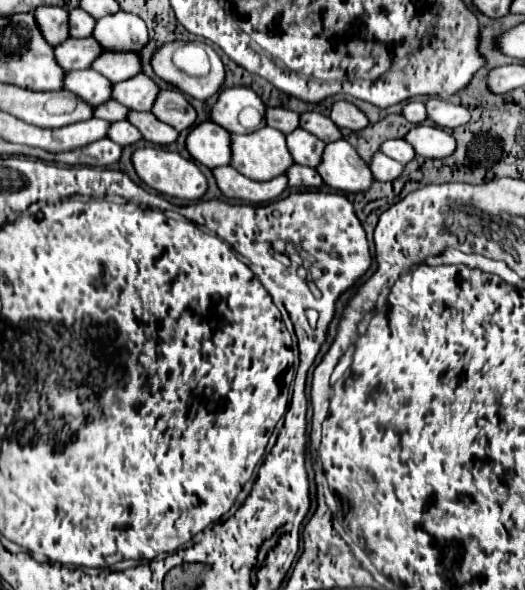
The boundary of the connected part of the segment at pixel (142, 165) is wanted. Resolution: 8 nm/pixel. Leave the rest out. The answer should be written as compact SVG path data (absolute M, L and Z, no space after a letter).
M140 148L134 152L132 162L140 180L160 194L180 200L200 200L208 190L206 176L200 172L200 168L192 160L182 158L178 152L170 152L164 148Z

